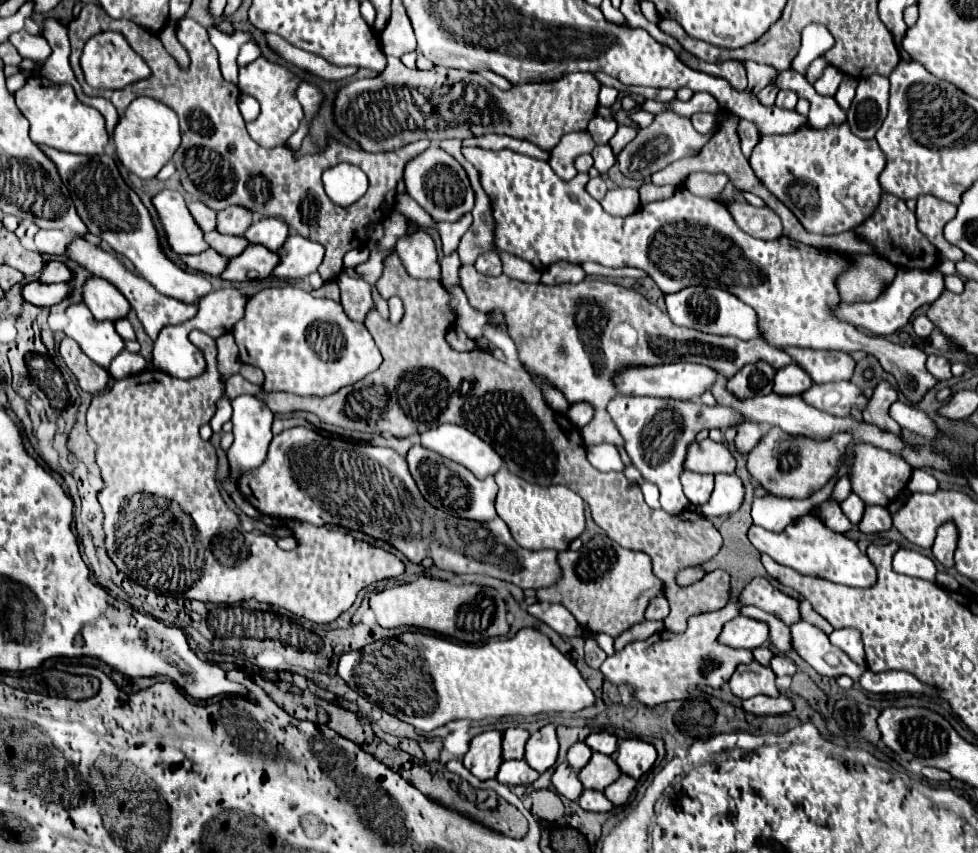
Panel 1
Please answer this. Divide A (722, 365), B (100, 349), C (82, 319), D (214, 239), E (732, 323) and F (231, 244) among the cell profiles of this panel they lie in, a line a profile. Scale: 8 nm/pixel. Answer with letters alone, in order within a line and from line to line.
A
B C
D F
E

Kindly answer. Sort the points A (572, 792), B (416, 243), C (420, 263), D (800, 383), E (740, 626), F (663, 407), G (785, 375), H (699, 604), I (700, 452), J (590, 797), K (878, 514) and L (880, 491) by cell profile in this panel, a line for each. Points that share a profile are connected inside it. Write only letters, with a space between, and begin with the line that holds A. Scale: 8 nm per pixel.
A
B C
D G
E
F
H
I
J
K
L

